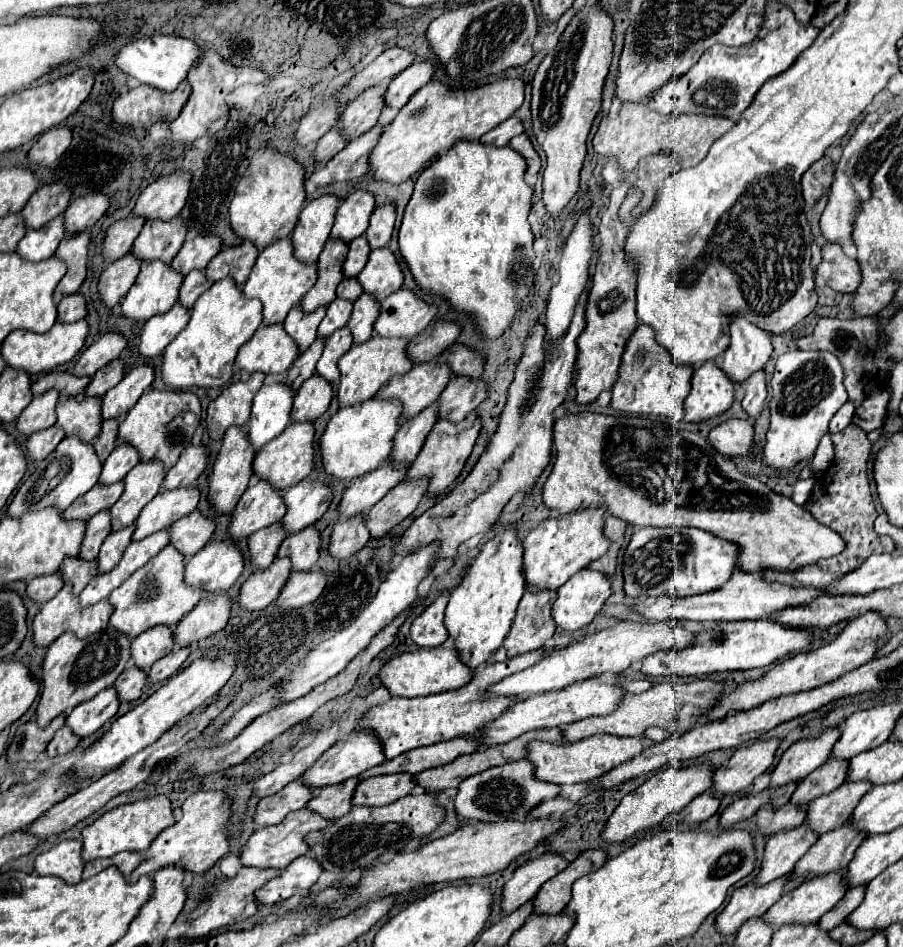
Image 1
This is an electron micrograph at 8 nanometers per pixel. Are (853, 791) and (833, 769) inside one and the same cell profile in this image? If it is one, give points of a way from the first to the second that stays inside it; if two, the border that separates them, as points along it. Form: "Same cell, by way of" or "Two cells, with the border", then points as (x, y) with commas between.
Two cells, with the border (807, 805), (812, 800), (820, 798), (824, 794), (829, 794), (832, 790), (836, 790), (836, 788), (839, 788), (847, 781)

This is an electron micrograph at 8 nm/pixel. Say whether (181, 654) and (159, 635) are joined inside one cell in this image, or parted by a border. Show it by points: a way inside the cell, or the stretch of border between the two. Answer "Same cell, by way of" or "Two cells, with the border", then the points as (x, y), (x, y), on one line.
Two cells, with the border (147, 671), (150, 671), (160, 658), (164, 658), (175, 647)

